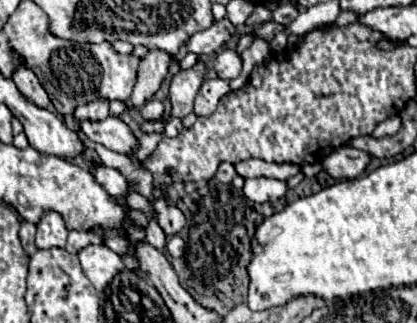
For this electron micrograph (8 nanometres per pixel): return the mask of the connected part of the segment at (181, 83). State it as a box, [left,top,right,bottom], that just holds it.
[170,60,206,118]

